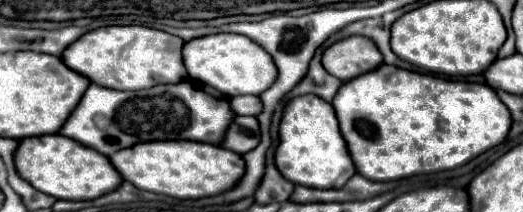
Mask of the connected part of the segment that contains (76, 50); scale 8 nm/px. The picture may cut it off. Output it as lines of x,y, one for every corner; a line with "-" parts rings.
105,26
83,34
61,54
65,66
81,72
93,84
117,90
153,88
153,84
177,84
185,80
181,64
183,40
147,26

